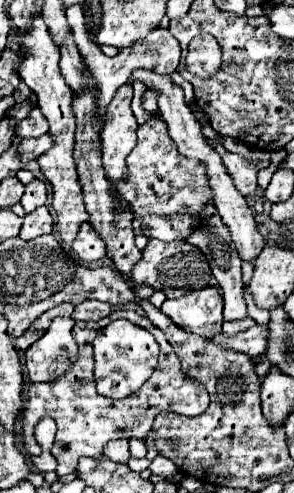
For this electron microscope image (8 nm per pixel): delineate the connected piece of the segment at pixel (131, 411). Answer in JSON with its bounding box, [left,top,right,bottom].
[24,310,210,476]

